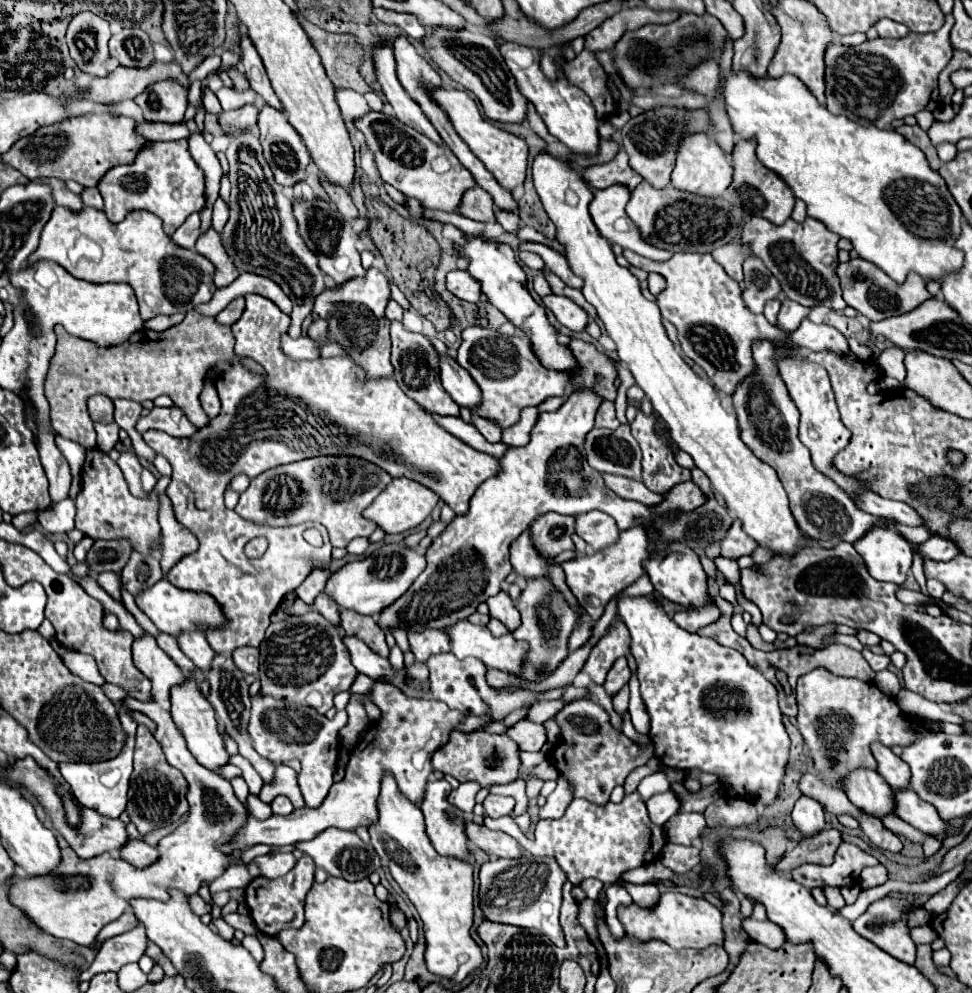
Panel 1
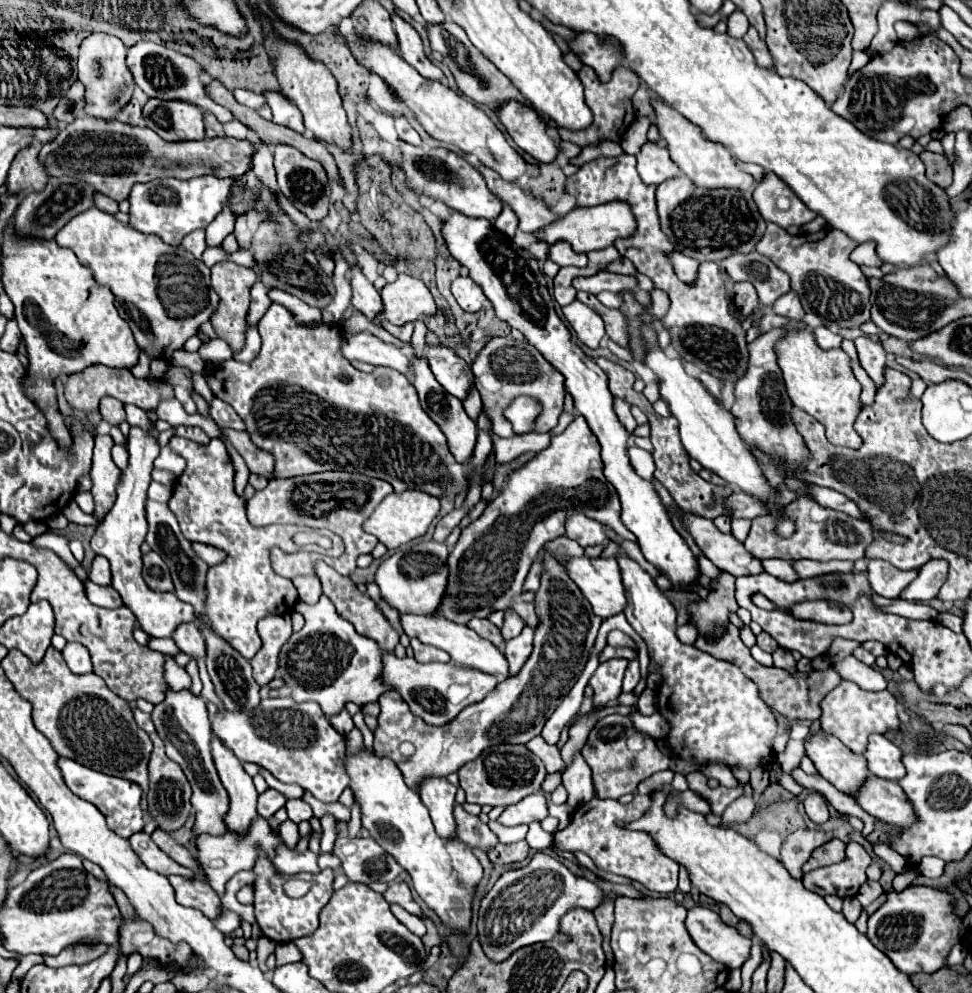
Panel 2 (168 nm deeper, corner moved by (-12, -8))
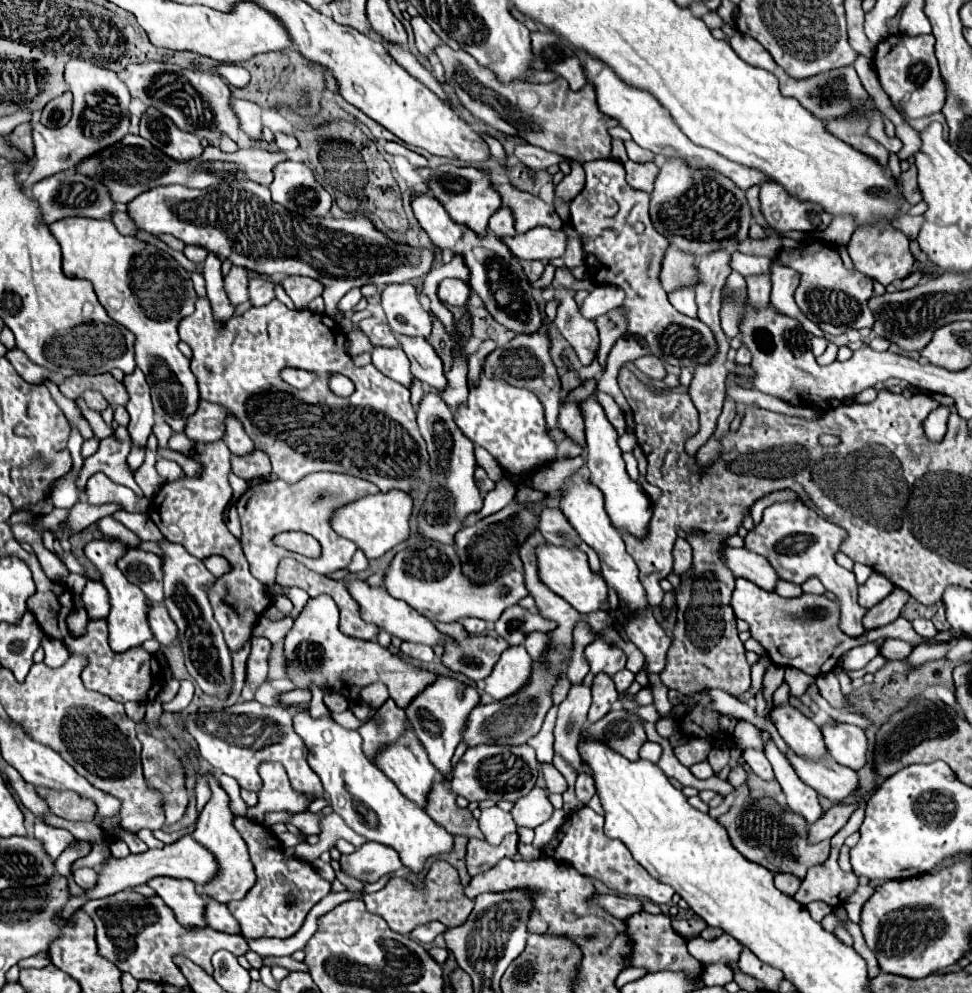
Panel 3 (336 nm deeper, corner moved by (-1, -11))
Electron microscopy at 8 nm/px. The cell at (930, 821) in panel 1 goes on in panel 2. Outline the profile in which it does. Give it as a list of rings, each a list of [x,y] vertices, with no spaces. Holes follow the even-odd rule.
[[[870,775],[850,797],[872,817],[878,817],[890,825],[912,825],[912,807],[904,797],[904,791],[888,779]]]

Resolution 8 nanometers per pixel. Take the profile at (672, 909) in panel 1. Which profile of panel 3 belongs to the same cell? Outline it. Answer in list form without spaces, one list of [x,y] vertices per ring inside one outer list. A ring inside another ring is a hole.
[[[721,934],[715,940],[703,940],[701,936],[689,938],[687,940],[687,950],[701,964],[709,966],[709,964],[717,964],[717,962],[723,962],[723,964],[737,962],[743,946],[737,944],[737,940],[733,940],[733,936]]]

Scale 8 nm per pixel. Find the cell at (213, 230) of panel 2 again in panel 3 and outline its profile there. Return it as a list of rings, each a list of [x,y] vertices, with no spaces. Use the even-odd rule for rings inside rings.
[[[185,246],[183,254],[185,254],[185,256],[187,256],[191,262],[201,264],[201,262],[207,258],[207,254],[209,254],[209,252],[205,252],[203,248],[197,248],[197,246]]]

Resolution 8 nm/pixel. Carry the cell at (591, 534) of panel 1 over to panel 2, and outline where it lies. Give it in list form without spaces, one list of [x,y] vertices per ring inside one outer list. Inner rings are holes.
[[[574,513],[566,519],[566,537],[578,541],[580,547],[608,543],[608,537],[604,533],[604,525],[582,515],[582,513]]]

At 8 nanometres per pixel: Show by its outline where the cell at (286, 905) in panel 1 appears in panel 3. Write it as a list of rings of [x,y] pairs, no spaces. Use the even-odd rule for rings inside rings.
[[[243,816],[235,818],[235,828],[243,836],[251,862],[255,866],[257,882],[255,886],[245,894],[243,902],[233,902],[233,906],[227,906],[229,912],[233,912],[233,918],[241,924],[241,932],[247,938],[263,938],[263,936],[273,936],[273,938],[289,938],[293,936],[301,926],[307,916],[307,912],[329,894],[331,884],[323,880],[315,868],[307,862],[285,858],[281,852],[281,846],[275,844],[277,838],[275,834],[253,822],[245,820]]]

